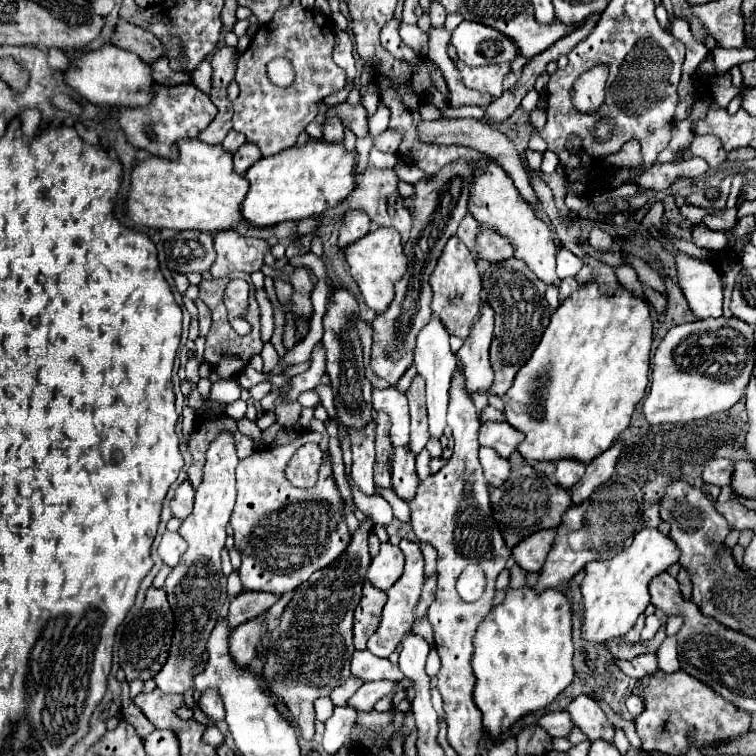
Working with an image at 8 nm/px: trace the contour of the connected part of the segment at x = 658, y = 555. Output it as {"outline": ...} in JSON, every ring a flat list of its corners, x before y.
{"outline":[[645,528,635,534,629,548,613,556,611,560,593,560,585,566,585,578,581,582,583,594,583,636,591,642,605,642,627,634,627,630,637,622,637,616,649,606,649,582,659,574,667,572,671,564,679,560,679,548,657,528]]}

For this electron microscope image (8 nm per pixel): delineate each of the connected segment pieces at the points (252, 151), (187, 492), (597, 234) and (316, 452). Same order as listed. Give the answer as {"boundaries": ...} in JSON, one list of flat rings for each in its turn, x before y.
{"boundaries":[[[247,142,247,144,243,144,243,146,233,154,235,172,237,172,237,174,245,174,245,172,247,172,247,168,249,168,253,162,257,162,261,156,263,156,263,154,261,154,259,146,249,144,249,142]],[[185,480,185,482,181,482,177,486,175,496,171,500,171,512,173,512,175,518,183,520,183,518,187,518,191,514,191,510,193,510,193,494,195,494,195,490,189,484,189,480]],[[593,226,591,232,589,232,589,242,591,242,591,246,595,250,601,250,603,252,603,250,609,250,611,248,613,238,605,230,601,230,599,226]],[[305,444,301,446,293,458,289,460,285,468,285,476,293,486,299,488,311,488,317,482,317,472,321,464,321,450,317,444]]]}

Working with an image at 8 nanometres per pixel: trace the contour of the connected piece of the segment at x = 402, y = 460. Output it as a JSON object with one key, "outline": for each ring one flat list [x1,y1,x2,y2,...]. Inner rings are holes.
{"outline":[[399,446,393,450,391,478,393,478,393,490,397,492,399,498,411,500,415,496,419,478,415,474,415,454,411,454,407,446]]}

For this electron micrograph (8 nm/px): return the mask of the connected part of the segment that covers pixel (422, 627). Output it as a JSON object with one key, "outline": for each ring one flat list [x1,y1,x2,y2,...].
{"outline":[[423,618,423,620,415,622,411,628,411,632,423,636,429,645,434,645,433,628,429,624,427,618]]}

